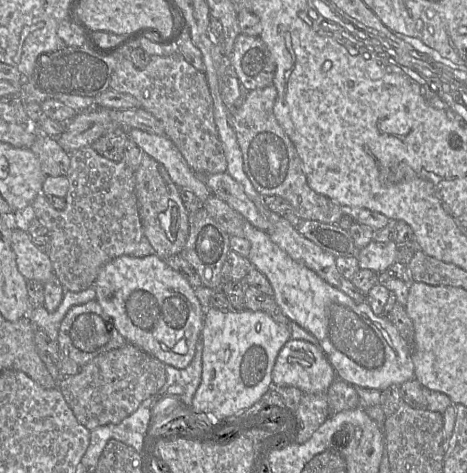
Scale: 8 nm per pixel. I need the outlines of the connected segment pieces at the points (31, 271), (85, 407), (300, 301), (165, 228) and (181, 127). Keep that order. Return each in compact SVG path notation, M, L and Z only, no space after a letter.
M27 220L23 229L13 227L11 247L16 255L18 270L28 281L46 284L57 279L49 255L33 243L27 232Z
M133 344L102 353L74 375L57 382L67 404L80 424L88 430L118 424L140 404L156 394L166 382L165 364Z
M248 221L244 223L244 238L250 242L247 259L251 267L268 279L273 298L283 314L318 340L336 377L354 387L380 391L415 378L410 347L385 314L374 314L367 302L355 302L314 271L294 261L271 241L266 231Z
M145 153L135 171L135 193L143 234L156 255L160 258L179 255L189 235L189 213L181 200L179 187L173 183L165 167Z
M178 52L168 56L151 56L143 69L137 69L129 58L118 58L110 79L110 89L132 95L140 102L141 108L155 116L162 123L165 135L172 140L194 173L226 171L227 161L214 122L213 102L206 75L195 69Z

